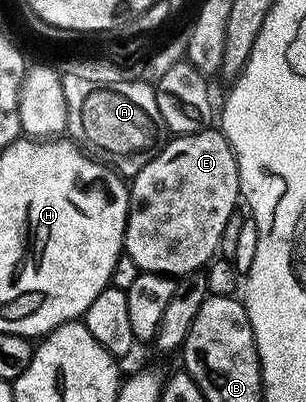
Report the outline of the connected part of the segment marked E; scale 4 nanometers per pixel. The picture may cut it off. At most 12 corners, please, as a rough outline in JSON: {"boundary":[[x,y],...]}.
{"boundary":[[217,127],[182,133],[132,177],[124,256],[180,279],[238,212]]}

